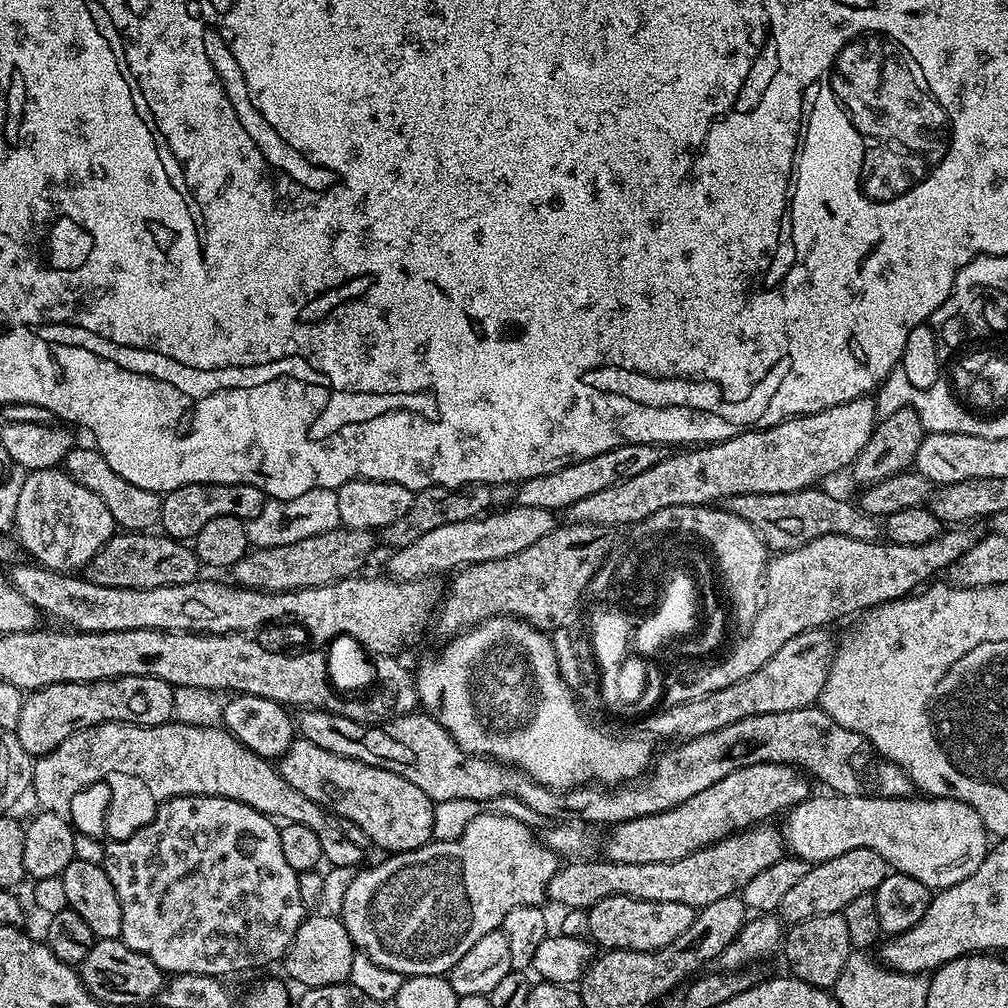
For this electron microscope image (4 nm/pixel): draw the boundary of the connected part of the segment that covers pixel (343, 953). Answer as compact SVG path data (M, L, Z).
M320 914L305 915L302 926L298 926L298 934L288 947L288 953L284 955L282 961L285 974L294 983L301 984L301 989L304 990L349 983L351 966L358 955L358 949L352 943L350 934L339 915L316 915Z

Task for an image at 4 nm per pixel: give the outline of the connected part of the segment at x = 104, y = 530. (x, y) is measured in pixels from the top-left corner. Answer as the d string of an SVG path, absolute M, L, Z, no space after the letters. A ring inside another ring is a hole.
M63 467L38 470L25 475L22 494L18 498L15 531L20 531L18 543L41 568L65 574L79 573L98 550L117 531L116 519L106 510L106 502L86 490L82 482L74 482Z

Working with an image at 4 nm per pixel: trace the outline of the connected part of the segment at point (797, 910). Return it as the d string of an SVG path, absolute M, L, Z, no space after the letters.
M855 848L846 854L838 854L838 858L821 860L813 863L807 874L782 898L779 915L785 921L795 922L822 914L843 913L844 908L854 902L854 898L862 898L862 894L867 892L875 893L889 875L890 866L886 858L869 848Z

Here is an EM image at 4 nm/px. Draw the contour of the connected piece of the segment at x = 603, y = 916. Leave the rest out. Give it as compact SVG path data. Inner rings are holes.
M607 896L587 909L587 913L590 918L588 936L599 947L601 944L601 949L653 952L662 946L670 946L674 938L686 934L686 930L690 930L690 922L694 922L697 909L682 902L650 902L633 896Z

